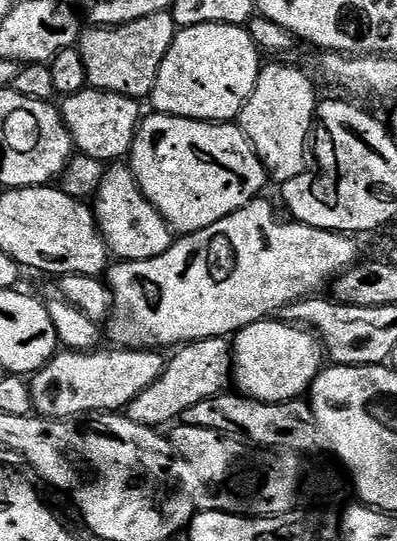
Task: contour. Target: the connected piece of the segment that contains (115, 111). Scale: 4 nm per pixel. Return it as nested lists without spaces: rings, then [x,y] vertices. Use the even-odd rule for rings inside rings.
[[[86,86],[79,94],[64,97],[63,103],[65,105],[60,105],[59,111],[80,155],[102,162],[117,162],[132,153],[143,119],[143,111],[137,105],[140,103],[134,97]]]

